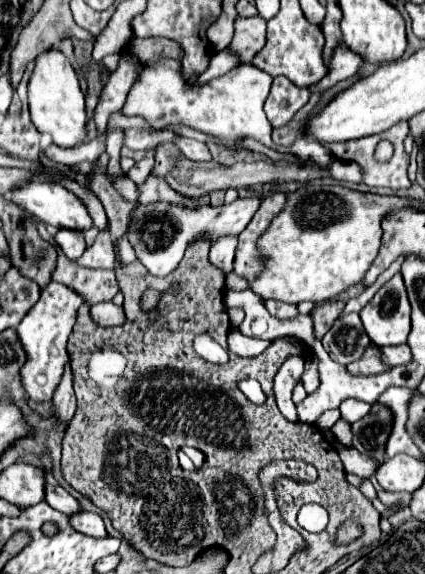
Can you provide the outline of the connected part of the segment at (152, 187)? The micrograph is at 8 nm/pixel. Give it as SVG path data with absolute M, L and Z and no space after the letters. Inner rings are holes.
M149 174L143 186L139 186L139 202L141 204L153 204L157 200L165 200L169 204L185 204L185 208L197 208L199 204L209 204L209 194L201 196L201 200L187 200L187 196L181 196L169 188L169 184L163 178L157 178Z

